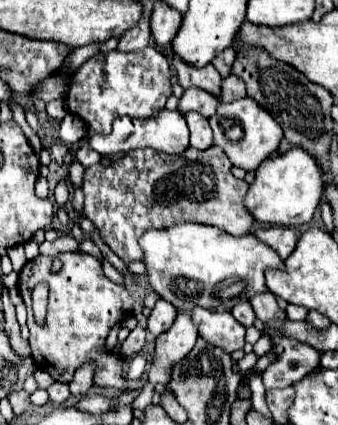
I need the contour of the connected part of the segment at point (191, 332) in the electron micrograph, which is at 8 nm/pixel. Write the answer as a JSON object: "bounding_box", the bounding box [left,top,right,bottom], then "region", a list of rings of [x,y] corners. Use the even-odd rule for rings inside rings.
{"bounding_box":[148,314,198,384],"region":[[[178,314],[174,324],[170,326],[170,330],[156,338],[154,360],[148,370],[148,380],[152,384],[158,384],[158,382],[168,384],[170,370],[182,358],[186,358],[186,354],[194,348],[196,338],[198,338],[198,330],[196,330],[192,318],[186,314]]]}

